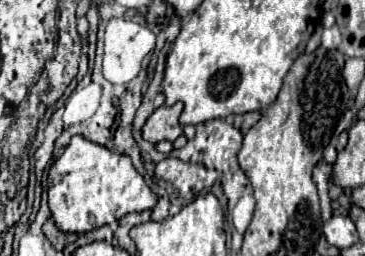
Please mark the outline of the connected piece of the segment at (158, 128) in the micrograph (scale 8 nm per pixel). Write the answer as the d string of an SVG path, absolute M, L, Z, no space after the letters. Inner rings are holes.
M177 102L175 106L161 106L157 108L143 126L143 138L157 144L161 140L177 140L183 134L183 128L179 124L179 114L183 110L183 104Z

